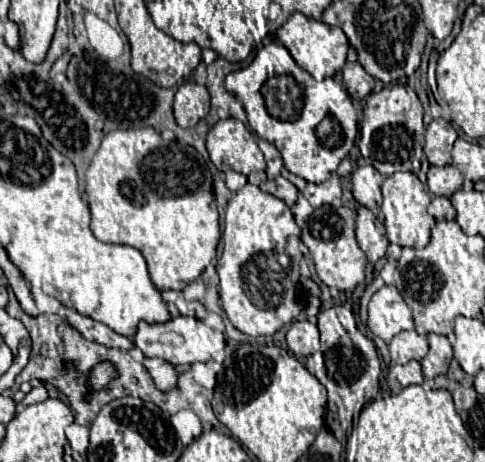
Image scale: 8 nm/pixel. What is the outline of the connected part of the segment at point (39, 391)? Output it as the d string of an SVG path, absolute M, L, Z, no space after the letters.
M39 385L39 387L31 389L31 391L25 395L25 399L23 399L21 403L23 403L23 405L29 405L29 403L45 401L45 399L47 399L47 389L45 389L45 385Z

